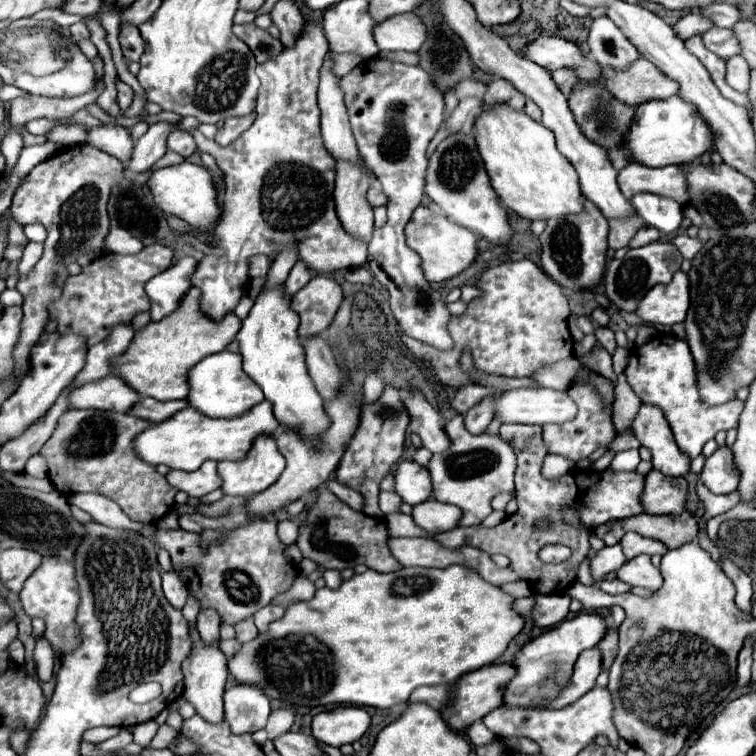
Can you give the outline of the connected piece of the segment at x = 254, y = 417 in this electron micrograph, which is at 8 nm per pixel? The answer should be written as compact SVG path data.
M267 400L257 404L255 408L247 410L243 416L237 418L209 418L197 412L195 408L185 408L171 416L165 422L153 424L145 432L141 432L135 440L135 452L149 464L167 464L169 468L179 470L197 470L205 460L245 460L251 444L257 436L267 434L273 436L279 428L279 420L273 416L273 408Z

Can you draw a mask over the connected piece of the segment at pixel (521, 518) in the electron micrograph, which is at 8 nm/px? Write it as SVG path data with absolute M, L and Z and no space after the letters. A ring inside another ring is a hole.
M505 423L501 426L501 436L505 442L511 444L517 456L517 470L515 470L515 490L517 490L517 504L519 510L507 516L499 526L485 528L453 528L451 532L441 532L435 536L437 542L449 548L459 546L477 546L487 554L505 554L511 560L511 568L521 576L521 580L529 582L533 594L555 594L567 590L577 580L577 568L581 560L589 552L589 534L597 524L603 524L613 518L627 518L641 514L643 508L639 504L639 496L643 492L643 476L637 472L567 472L557 480L545 480L541 476L541 466L547 456L543 448L542 427ZM571 506L577 510L583 530L577 530L561 520L559 508ZM539 520L547 520L549 528L537 528ZM547 544L565 544L573 550L573 556L561 564L545 564L539 560L539 550Z

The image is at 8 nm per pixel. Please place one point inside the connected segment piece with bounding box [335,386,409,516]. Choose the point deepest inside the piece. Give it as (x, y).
(377, 445)

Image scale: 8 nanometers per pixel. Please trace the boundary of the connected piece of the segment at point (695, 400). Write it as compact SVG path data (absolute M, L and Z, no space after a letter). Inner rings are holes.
M659 332L647 344L631 350L629 366L625 368L625 376L633 392L647 404L657 404L663 408L665 418L673 430L675 442L681 452L689 458L697 458L707 440L711 440L721 430L737 428L739 414L743 412L743 402L733 400L723 406L705 406L699 400L699 390L695 388L695 368L693 368L691 352L685 340L673 338L673 334Z

